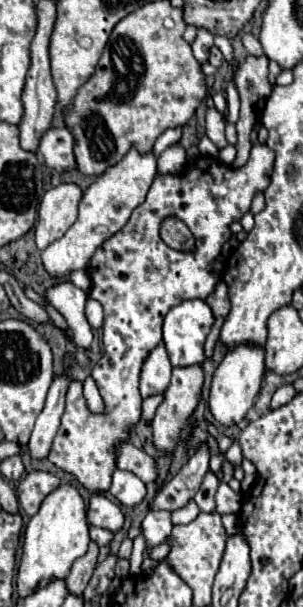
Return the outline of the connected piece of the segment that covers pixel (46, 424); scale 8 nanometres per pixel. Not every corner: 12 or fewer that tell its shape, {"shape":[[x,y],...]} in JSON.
{"shape":[[70,378],[52,380],[30,442],[32,460],[50,454]]}

